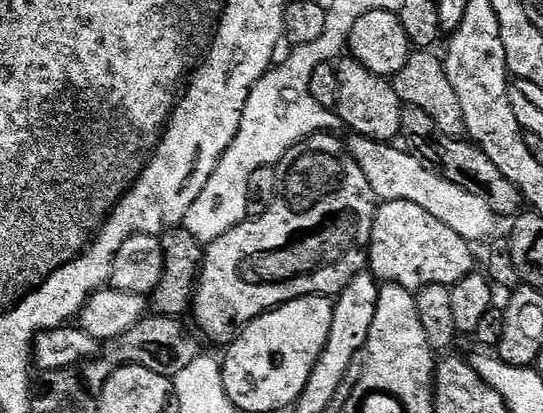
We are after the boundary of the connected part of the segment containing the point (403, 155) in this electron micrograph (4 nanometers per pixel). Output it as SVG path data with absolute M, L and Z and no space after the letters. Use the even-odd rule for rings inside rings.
M358 135L350 139L352 141L349 141L349 148L353 159L359 164L361 171L365 171L365 179L369 179L380 202L417 203L417 207L425 207L425 211L429 211L433 219L441 219L445 227L453 227L457 235L472 243L478 243L482 237L490 235L497 217L483 199L457 187L457 183L449 183L449 179L439 176L434 169L424 165L414 152L406 148L394 149L396 147L394 144L374 141Z

